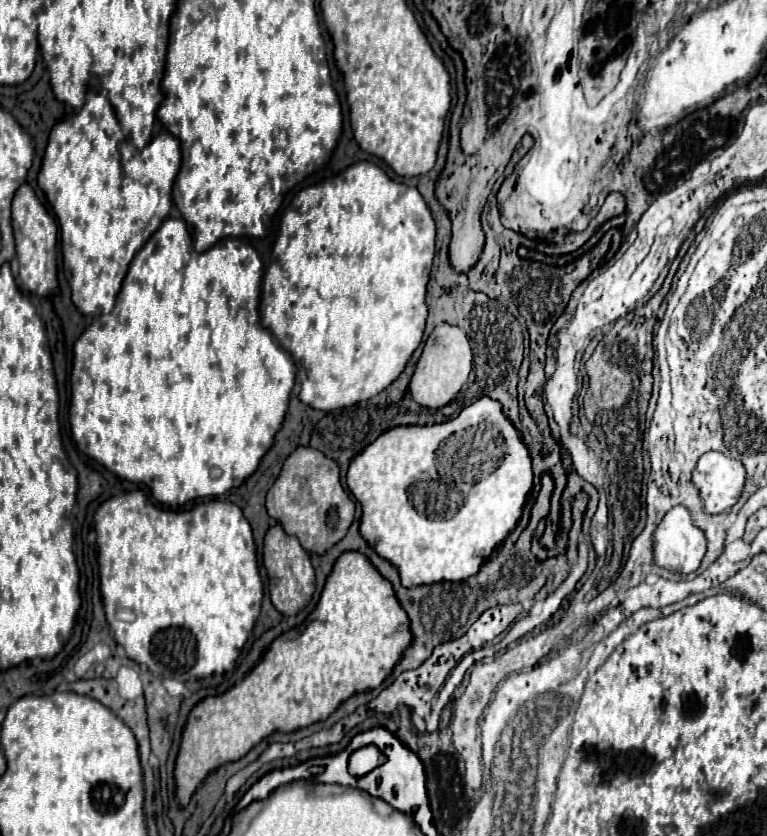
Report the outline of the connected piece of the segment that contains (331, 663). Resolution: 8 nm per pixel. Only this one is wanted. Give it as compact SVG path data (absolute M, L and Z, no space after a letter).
M346 551L336 559L332 573L328 575L326 585L322 589L320 601L316 603L308 619L310 621L306 621L306 625L298 633L282 633L280 637L276 637L270 643L268 651L260 657L260 661L240 683L230 687L226 693L206 697L192 707L182 733L182 743L174 767L176 799L180 807L188 805L192 793L198 789L198 785L210 771L218 769L224 763L244 757L272 731L290 733L294 729L322 721L350 695L382 685L382 681L392 673L396 661L400 661L404 645L412 641L408 615L396 601L390 581L382 579L376 569L372 569L370 561L358 551Z

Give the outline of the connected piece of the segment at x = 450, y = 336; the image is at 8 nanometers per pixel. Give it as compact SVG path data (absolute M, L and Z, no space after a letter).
M448 323L436 325L434 331L428 335L422 355L414 367L408 393L422 407L430 407L430 409L444 407L454 399L454 395L466 383L470 371L472 371L472 349L466 333L460 327L454 327Z

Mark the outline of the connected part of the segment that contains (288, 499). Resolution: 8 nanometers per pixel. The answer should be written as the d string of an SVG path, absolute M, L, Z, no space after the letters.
M296 447L284 461L282 471L266 495L270 517L278 519L288 535L296 535L308 553L324 553L348 531L356 505L340 485L336 461L312 447Z

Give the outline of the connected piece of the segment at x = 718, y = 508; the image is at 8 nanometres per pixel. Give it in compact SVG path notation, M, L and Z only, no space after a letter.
M718 451L704 453L692 471L692 483L700 493L704 511L712 515L728 511L740 499L744 477L740 461Z

